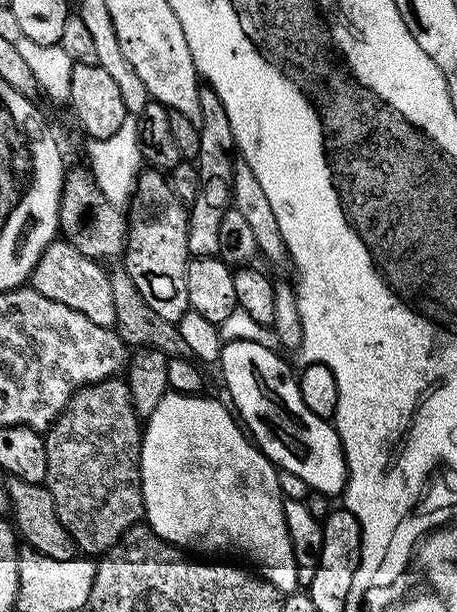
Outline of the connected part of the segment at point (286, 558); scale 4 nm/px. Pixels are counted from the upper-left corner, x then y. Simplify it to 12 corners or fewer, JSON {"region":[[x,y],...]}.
{"region":[[227,340],[220,402],[145,421],[142,506],[186,550],[299,591],[277,467],[339,497],[346,460],[269,343]]}

